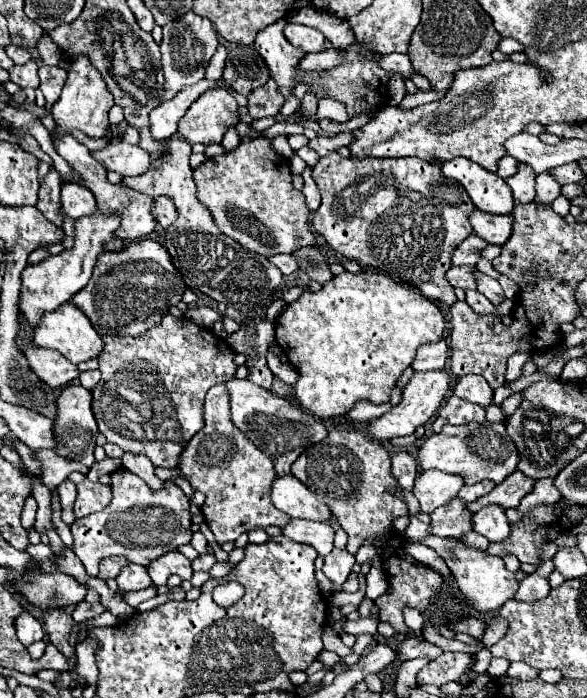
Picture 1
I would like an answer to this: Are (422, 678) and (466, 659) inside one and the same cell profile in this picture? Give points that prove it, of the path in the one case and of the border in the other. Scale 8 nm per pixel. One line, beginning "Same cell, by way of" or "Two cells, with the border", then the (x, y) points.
Same cell, by way of (438, 679)

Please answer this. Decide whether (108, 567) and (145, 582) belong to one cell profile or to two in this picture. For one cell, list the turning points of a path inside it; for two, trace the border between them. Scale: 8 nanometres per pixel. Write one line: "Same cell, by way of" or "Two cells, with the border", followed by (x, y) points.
Two cells, with the border (115, 579), (119, 575), (119, 572), (122, 571), (122, 569), (126, 567), (128, 563)

